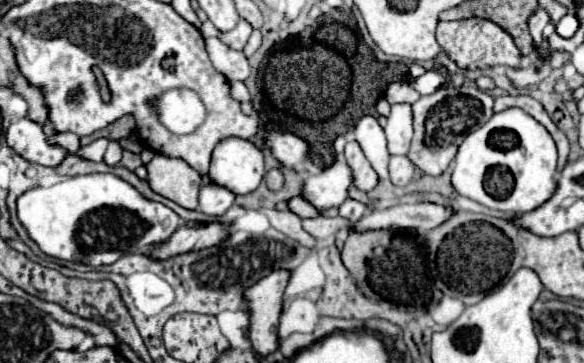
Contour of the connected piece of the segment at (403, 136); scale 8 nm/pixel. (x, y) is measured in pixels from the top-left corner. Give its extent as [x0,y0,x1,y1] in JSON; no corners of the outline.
[385,105,413,155]

